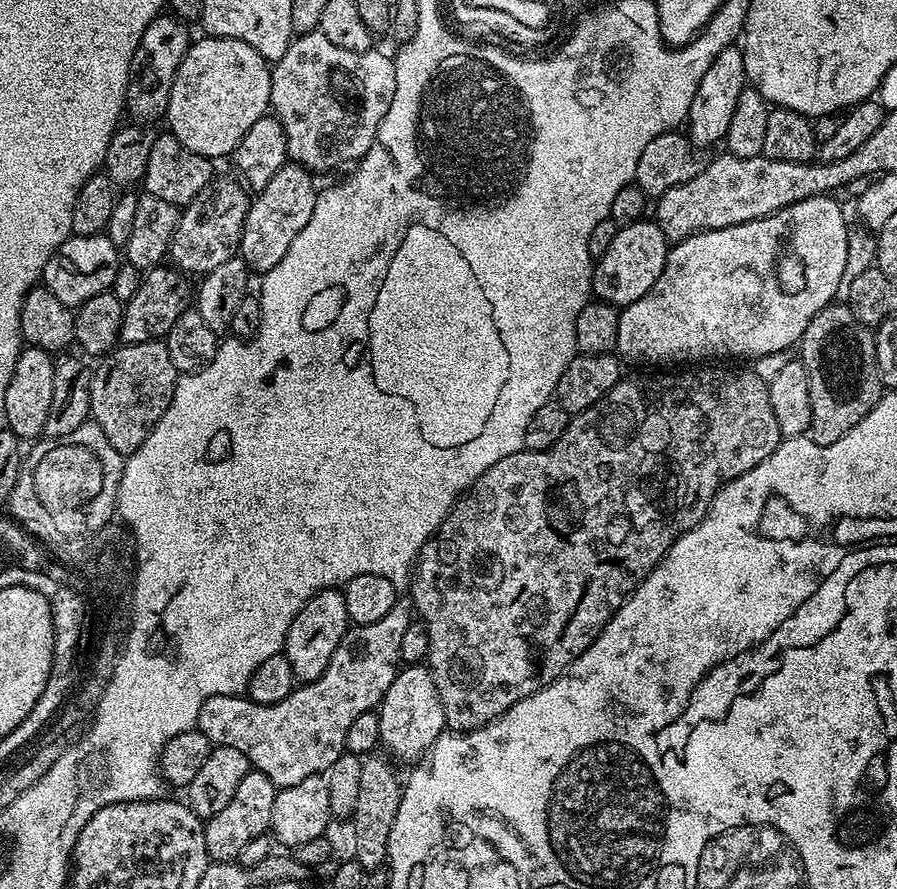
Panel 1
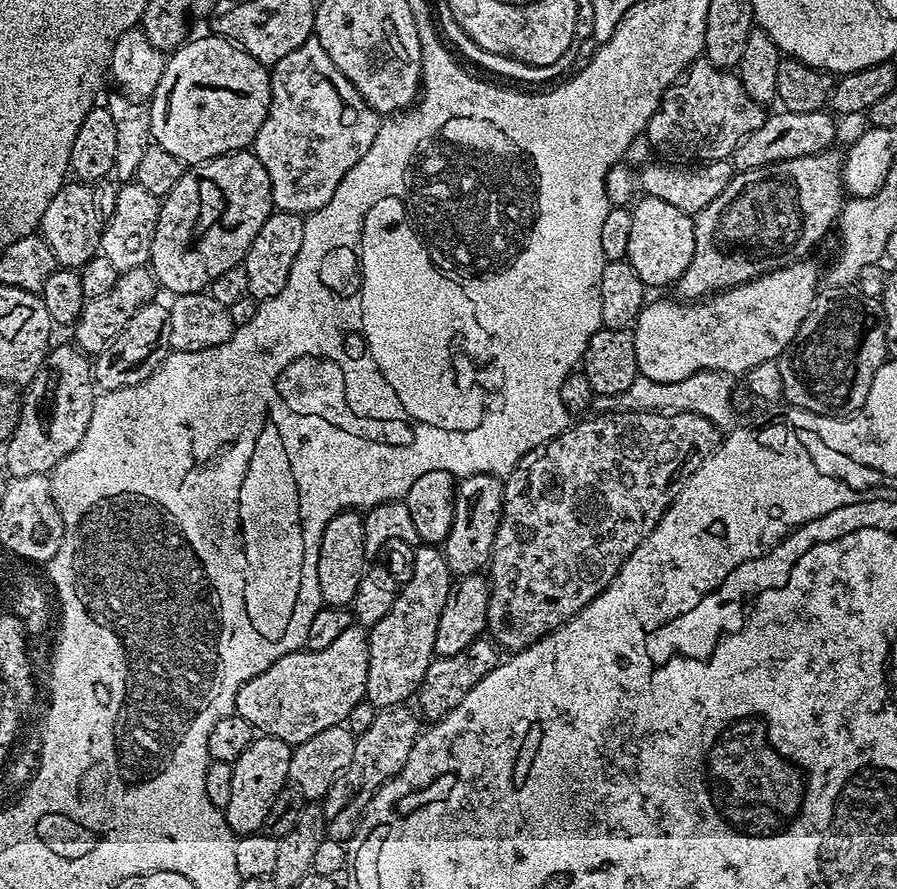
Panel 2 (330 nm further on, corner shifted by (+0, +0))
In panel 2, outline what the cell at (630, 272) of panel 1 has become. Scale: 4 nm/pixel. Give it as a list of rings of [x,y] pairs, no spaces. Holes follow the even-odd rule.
[[[645,195],[638,200],[632,208],[634,223],[630,229],[630,246],[626,259],[630,266],[634,266],[638,278],[642,278],[645,289],[675,285],[686,266],[690,266],[690,258],[694,258],[693,217],[661,198]]]

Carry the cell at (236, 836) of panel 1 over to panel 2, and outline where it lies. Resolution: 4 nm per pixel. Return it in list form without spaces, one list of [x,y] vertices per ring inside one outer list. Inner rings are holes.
[[[260,734],[232,764],[234,787],[230,802],[222,811],[224,820],[237,837],[254,836],[263,829],[266,814],[270,814],[270,806],[274,806],[274,798],[278,798],[280,791],[289,783],[292,750],[293,745],[273,736]]]

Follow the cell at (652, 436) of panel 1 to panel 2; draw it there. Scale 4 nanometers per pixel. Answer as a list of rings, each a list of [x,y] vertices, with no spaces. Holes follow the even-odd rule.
[[[604,410],[597,414],[580,418],[571,426],[559,432],[552,440],[540,444],[525,454],[513,472],[504,480],[504,513],[494,538],[492,558],[486,569],[486,579],[490,585],[490,606],[488,607],[487,635],[505,653],[515,654],[528,648],[544,636],[549,636],[555,628],[561,628],[567,620],[573,620],[598,594],[602,594],[616,579],[618,570],[634,554],[634,550],[656,529],[664,516],[664,511],[672,505],[672,499],[684,488],[684,483],[706,462],[706,458],[716,451],[721,439],[721,429],[714,427],[697,412],[630,412],[627,410]]]

